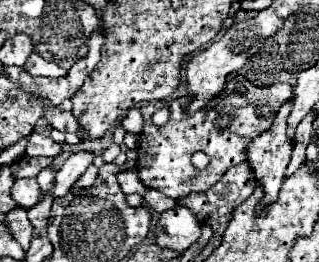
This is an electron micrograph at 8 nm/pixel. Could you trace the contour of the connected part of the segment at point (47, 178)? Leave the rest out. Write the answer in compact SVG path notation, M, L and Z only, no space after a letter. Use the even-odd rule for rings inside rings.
M51 166L45 168L45 170L41 170L39 176L37 176L37 182L39 182L39 186L41 186L41 192L51 190L51 188L53 188L53 180L55 180L55 170L53 170Z

